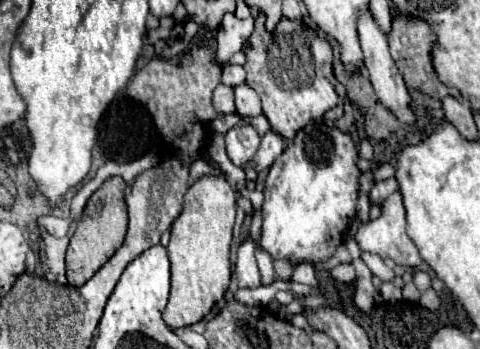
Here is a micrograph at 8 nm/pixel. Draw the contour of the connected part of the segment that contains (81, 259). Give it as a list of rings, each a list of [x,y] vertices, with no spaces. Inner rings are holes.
[[[113,176],[103,182],[103,186],[93,194],[91,204],[87,204],[87,212],[79,220],[67,248],[67,282],[71,286],[83,286],[123,244],[127,234],[127,206],[123,200],[125,188],[125,180],[121,176]]]

